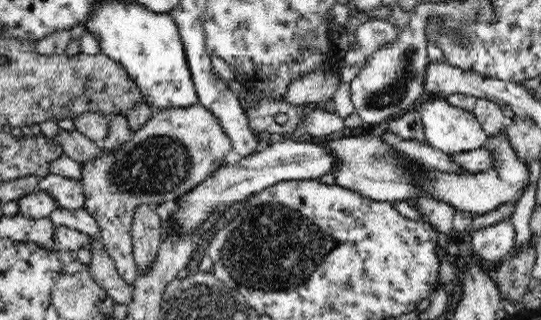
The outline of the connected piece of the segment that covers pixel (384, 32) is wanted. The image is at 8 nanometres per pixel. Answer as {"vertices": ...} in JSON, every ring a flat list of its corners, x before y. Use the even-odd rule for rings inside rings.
{"vertices":[[366,20,353,35,350,49,342,60,340,79,344,82,352,81,364,67,367,59,385,43,398,37,403,26,395,26,386,20]]}

